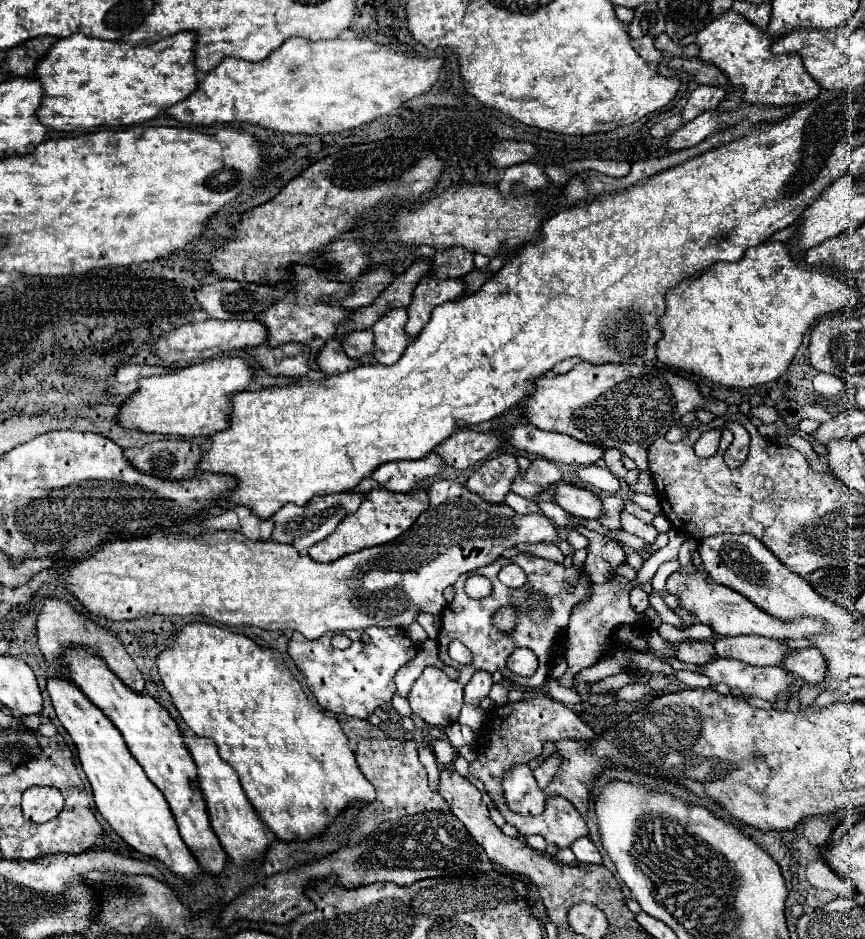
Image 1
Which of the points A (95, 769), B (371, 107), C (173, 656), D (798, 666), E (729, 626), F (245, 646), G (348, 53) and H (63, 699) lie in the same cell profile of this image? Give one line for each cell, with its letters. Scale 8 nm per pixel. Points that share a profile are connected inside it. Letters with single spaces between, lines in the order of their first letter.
A H
B G
C F
D
E

